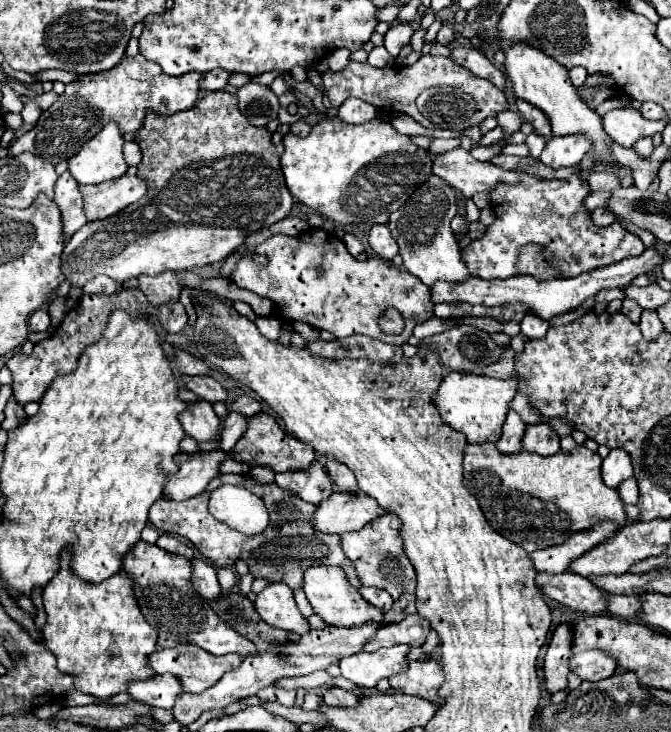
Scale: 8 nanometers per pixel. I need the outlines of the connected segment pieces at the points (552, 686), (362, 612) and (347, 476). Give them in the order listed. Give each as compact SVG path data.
M560 623L552 635L552 641L550 641L550 647L548 647L548 653L544 657L544 683L546 683L546 689L550 693L556 693L560 689L566 689L568 687L568 673L570 673L570 661L572 657L572 627L568 623Z
M316 565L308 567L304 571L304 593L314 609L314 613L328 625L338 625L338 627L348 627L348 625L362 625L366 621L380 621L382 611L368 605L364 597L360 597L358 589L354 589L344 571L338 567L326 567L326 565Z
M328 459L328 461L326 461L326 469L328 469L330 479L334 481L334 485L336 485L340 491L360 493L360 487L356 485L354 473L352 473L344 463L338 463L338 461L334 461L334 459Z

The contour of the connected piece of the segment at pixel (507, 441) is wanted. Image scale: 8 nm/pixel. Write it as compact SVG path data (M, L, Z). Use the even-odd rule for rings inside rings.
M510 411L508 413L508 419L502 427L502 437L500 441L496 443L496 449L504 455L512 455L512 453L520 453L522 447L520 447L520 439L524 435L524 429L526 429L526 423L520 419L520 415L516 411Z

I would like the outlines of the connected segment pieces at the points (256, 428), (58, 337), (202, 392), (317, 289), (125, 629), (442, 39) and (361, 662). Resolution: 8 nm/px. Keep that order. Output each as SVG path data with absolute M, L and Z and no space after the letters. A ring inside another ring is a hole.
M258 413L248 421L248 431L244 433L244 437L234 445L232 457L236 461L248 463L250 467L260 465L260 467L270 467L272 471L302 471L308 469L312 465L312 461L316 459L314 449L296 441L290 433L286 433L278 421L268 415L268 413Z
M126 289L122 293L114 293L114 295L84 295L78 305L74 309L70 309L64 315L64 321L60 323L60 327L44 341L34 345L32 355L22 355L16 353L14 357L8 359L6 365L12 365L12 387L14 387L14 399L18 405L26 405L30 401L40 401L44 391L50 387L52 379L60 373L68 373L76 369L78 357L82 355L84 347L98 341L102 337L102 331L106 327L108 315L112 309L128 309L128 313L146 313L146 315L156 315L162 323L162 327L170 333L178 333L182 331L182 327L188 321L186 309L180 301L170 301L170 303L162 303L158 307L154 307L140 289Z
M184 377L184 383L190 391L194 391L198 397L210 401L210 403L226 403L228 391L212 377Z
M320 229L304 233L300 237L272 235L262 245L258 245L254 249L254 253L266 255L268 263L266 265L258 265L258 263L254 263L252 255L248 255L248 257L238 261L238 265L236 265L236 269L234 269L230 279L240 289L248 289L248 291L252 291L252 293L256 293L260 297L268 297L274 303L280 319L284 319L284 321L292 321L292 323L294 321L302 321L302 323L312 325L318 331L322 331L322 329L330 331L336 337L350 337L350 335L362 333L362 335L376 337L376 339L382 339L382 341L388 341L388 343L394 343L394 345L402 345L412 335L412 329L414 329L416 323L426 321L426 319L432 317L434 303L430 299L430 289L422 281L412 277L412 273L398 271L392 265L388 265L384 259L378 259L378 257L366 259L366 261L358 261L358 259L354 259L348 253L344 241L340 241L338 237L334 237L330 233L324 233ZM318 265L324 267L322 275L316 273ZM388 307L398 309L398 313L404 319L404 329L399 335L389 335L380 329L380 319L382 319L382 315L384 315L384 311Z
M68 545L60 553L60 571L44 587L44 593L42 593L44 611L48 615L48 621L42 627L44 643L52 653L56 653L58 669L64 673L76 675L78 691L94 695L98 699L108 699L112 695L126 691L124 687L128 681L148 679L154 675L154 671L148 667L148 655L156 651L158 631L144 619L144 615L140 613L140 607L136 605L132 575L118 571L116 575L104 579L102 583L86 583L78 575L74 575L70 561L72 561L72 549Z
M443 24L439 32L437 33L435 43L440 43L441 45L448 46L455 42L454 38L455 33L453 29L450 26Z
M406 645L378 649L372 653L368 651L354 653L350 657L340 659L342 677L352 681L356 687L372 689L378 685L380 679L404 673L404 669L408 669L406 655L408 655Z

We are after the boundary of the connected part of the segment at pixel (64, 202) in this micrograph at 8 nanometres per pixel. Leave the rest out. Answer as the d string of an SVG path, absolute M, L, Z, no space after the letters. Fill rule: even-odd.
M64 171L56 181L56 195L54 201L58 203L64 219L64 241L68 241L88 219L84 217L82 207L82 193L78 189L78 183L74 177L70 177L68 171Z

